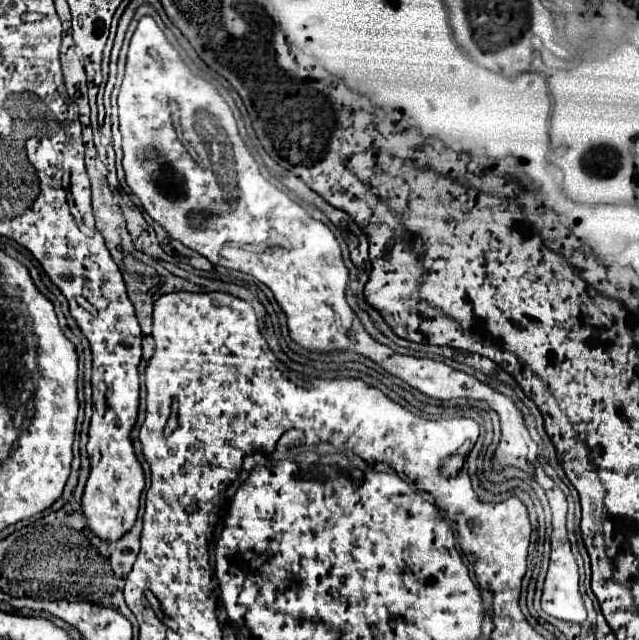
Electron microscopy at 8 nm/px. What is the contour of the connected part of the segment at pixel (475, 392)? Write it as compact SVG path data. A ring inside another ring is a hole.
M150 16L140 20L132 36L118 106L126 182L140 198L146 214L174 240L196 250L212 264L240 270L266 284L284 310L288 334L296 344L308 352L356 352L434 400L472 398L484 400L496 410L502 436L492 458L492 470L500 472L506 466L516 466L538 482L546 478L540 486L546 490L552 508L552 552L540 606L558 620L582 624L586 620L586 608L578 590L578 566L566 534L566 496L538 468L538 446L530 438L524 418L512 400L478 382L474 376L452 370L436 360L400 356L368 336L358 316L346 304L344 288L348 284L348 268L342 262L342 252L332 230L310 218L302 206L266 178L256 178L258 164L240 138L228 104L210 82L190 72ZM178 92L192 94L192 126L184 128L184 142L180 142L172 126L168 98L168 94Z

